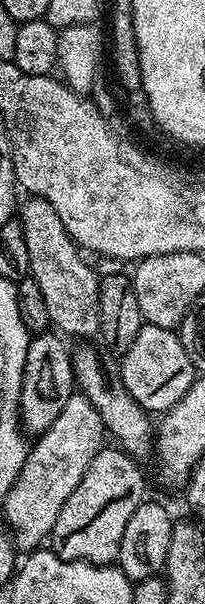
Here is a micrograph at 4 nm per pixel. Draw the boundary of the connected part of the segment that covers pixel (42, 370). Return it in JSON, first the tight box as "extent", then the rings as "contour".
{"extent":[19,330,75,434],"contour":[[[53,330],[38,332],[30,339],[19,401],[21,427],[26,433],[40,434],[48,430],[51,422],[55,422],[55,418],[59,418],[59,410],[63,410],[63,406],[67,406],[67,398],[71,398],[75,394],[73,357],[70,345],[67,346],[64,342],[66,343]]]}

